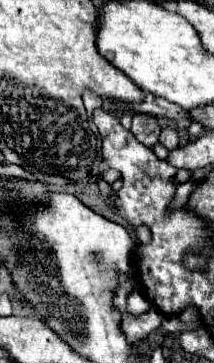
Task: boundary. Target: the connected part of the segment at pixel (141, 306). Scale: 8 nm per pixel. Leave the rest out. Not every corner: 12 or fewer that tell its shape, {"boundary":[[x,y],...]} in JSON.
{"boundary":[[138,290],[128,298],[128,312],[142,314],[150,302]]}

